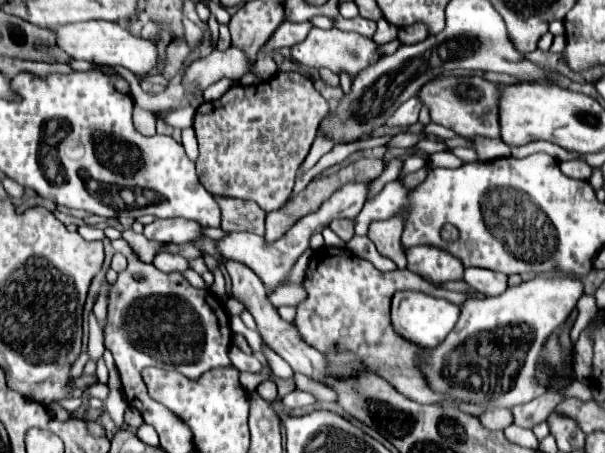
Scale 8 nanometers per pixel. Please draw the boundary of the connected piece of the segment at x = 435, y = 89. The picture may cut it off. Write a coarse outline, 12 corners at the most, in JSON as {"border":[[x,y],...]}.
{"border":[[442,76],[416,98],[456,134],[500,136],[498,88]]}

